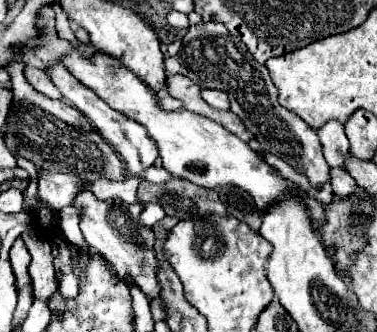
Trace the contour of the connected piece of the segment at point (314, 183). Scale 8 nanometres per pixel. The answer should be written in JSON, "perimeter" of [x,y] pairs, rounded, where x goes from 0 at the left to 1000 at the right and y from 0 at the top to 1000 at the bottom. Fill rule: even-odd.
{"perimeter":[[[531,66],[504,78],[483,114],[483,145],[467,169],[451,169],[440,187],[446,223],[483,223],[499,229],[531,265],[568,265],[594,271],[610,295],[610,331],[642,355],[658,392],[674,398],[679,422],[706,458],[732,464],[737,476],[759,482],[775,506],[801,506],[822,560],[849,572],[875,542],[875,500],[859,482],[854,434],[822,380],[769,331],[748,331],[737,319],[737,271],[706,211],[700,193],[684,193],[658,145],[621,114],[599,78]]]}

